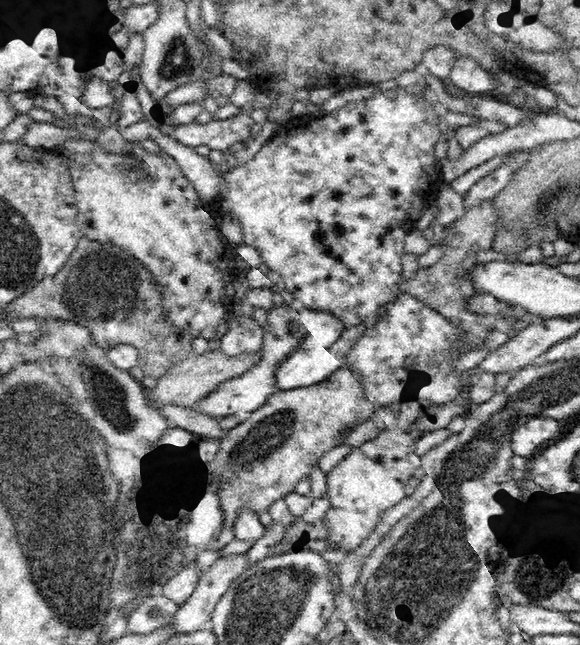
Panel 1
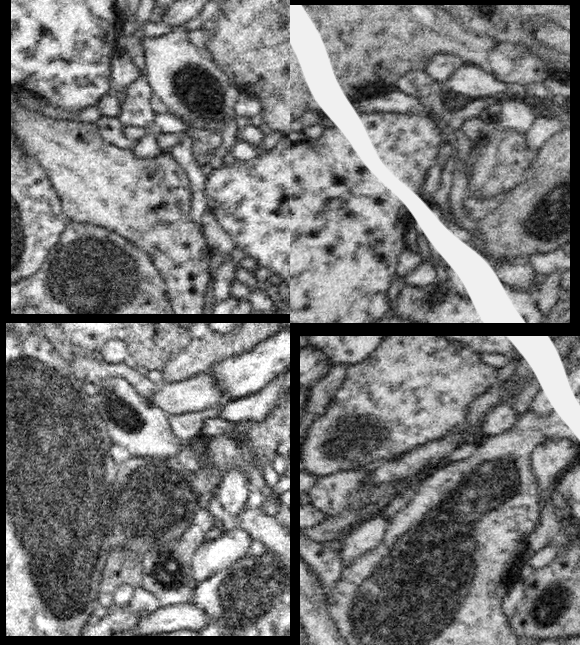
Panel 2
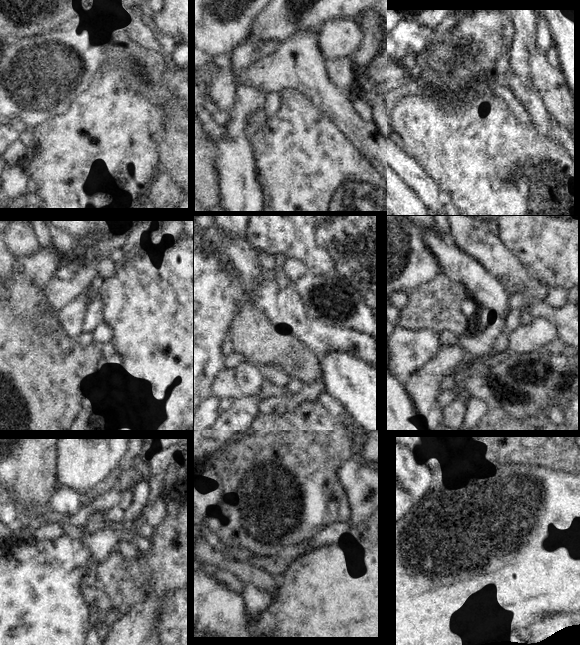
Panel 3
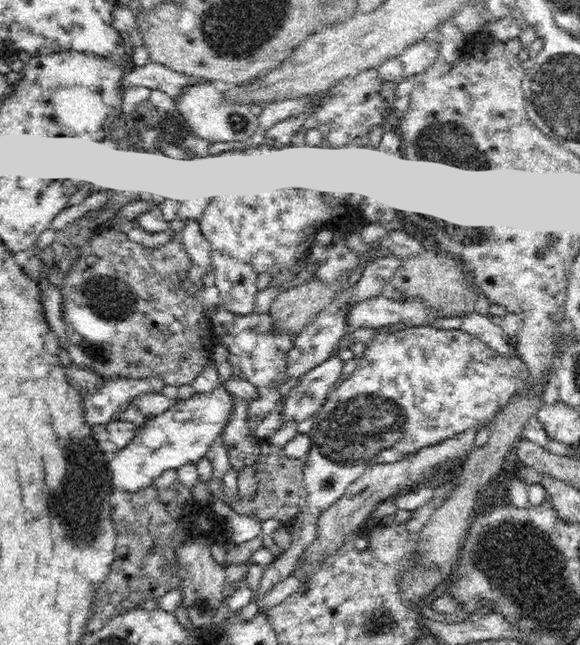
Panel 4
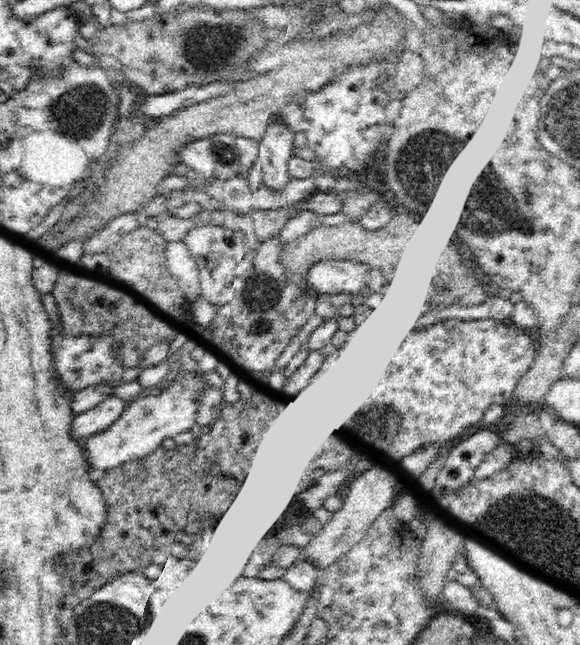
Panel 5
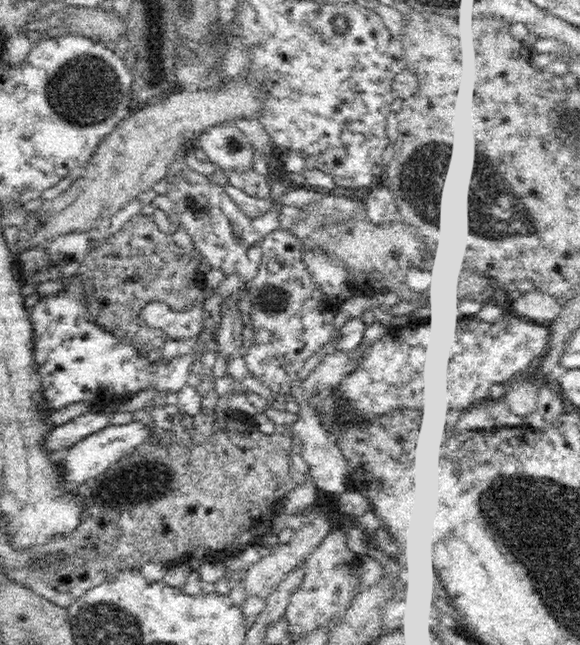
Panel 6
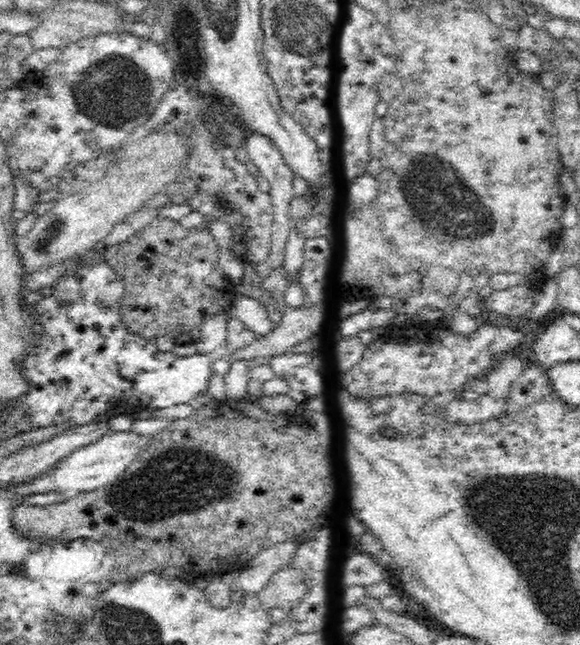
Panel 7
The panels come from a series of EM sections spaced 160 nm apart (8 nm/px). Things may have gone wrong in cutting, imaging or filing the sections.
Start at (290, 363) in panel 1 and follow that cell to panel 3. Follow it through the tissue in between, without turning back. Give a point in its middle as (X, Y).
(365, 394)

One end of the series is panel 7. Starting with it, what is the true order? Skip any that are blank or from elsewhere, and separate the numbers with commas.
7, 6, 5, 4, 3, 2, 1

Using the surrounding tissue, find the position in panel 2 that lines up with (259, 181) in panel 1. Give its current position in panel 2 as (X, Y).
(267, 186)

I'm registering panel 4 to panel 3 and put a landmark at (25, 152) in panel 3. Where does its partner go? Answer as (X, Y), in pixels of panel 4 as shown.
(495, 68)

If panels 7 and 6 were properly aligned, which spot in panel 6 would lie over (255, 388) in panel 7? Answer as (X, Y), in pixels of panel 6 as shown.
(223, 388)

